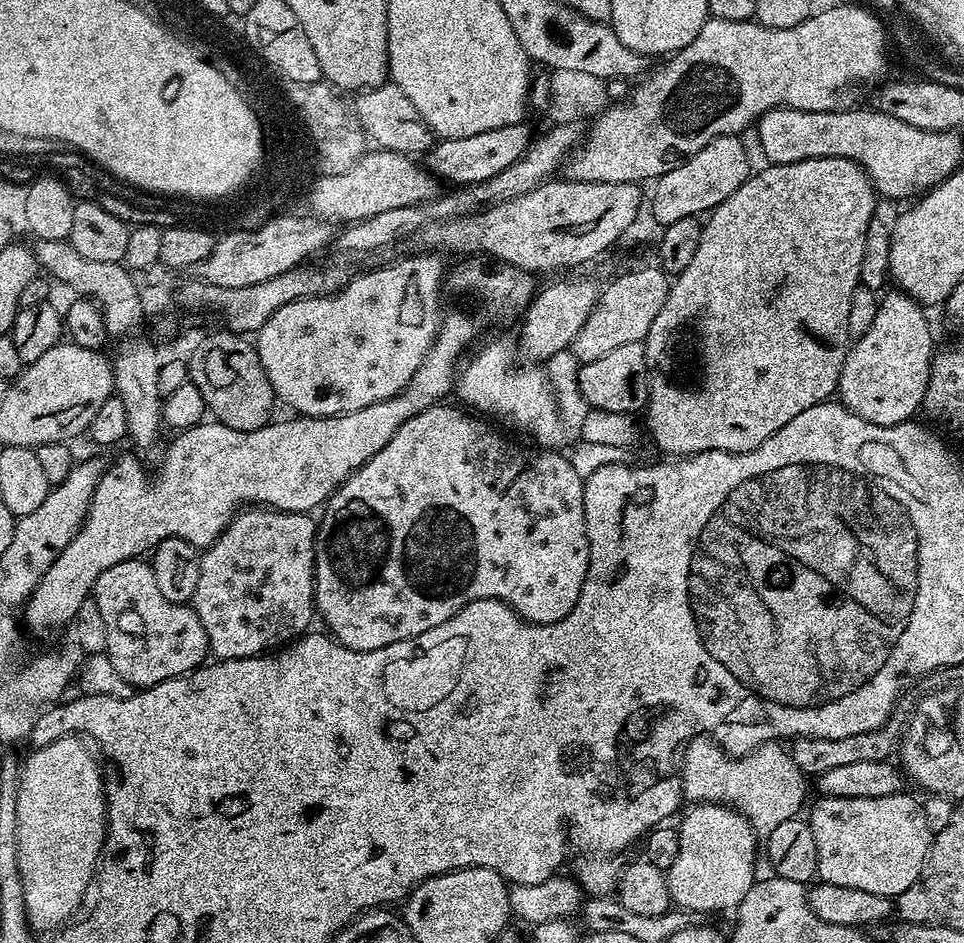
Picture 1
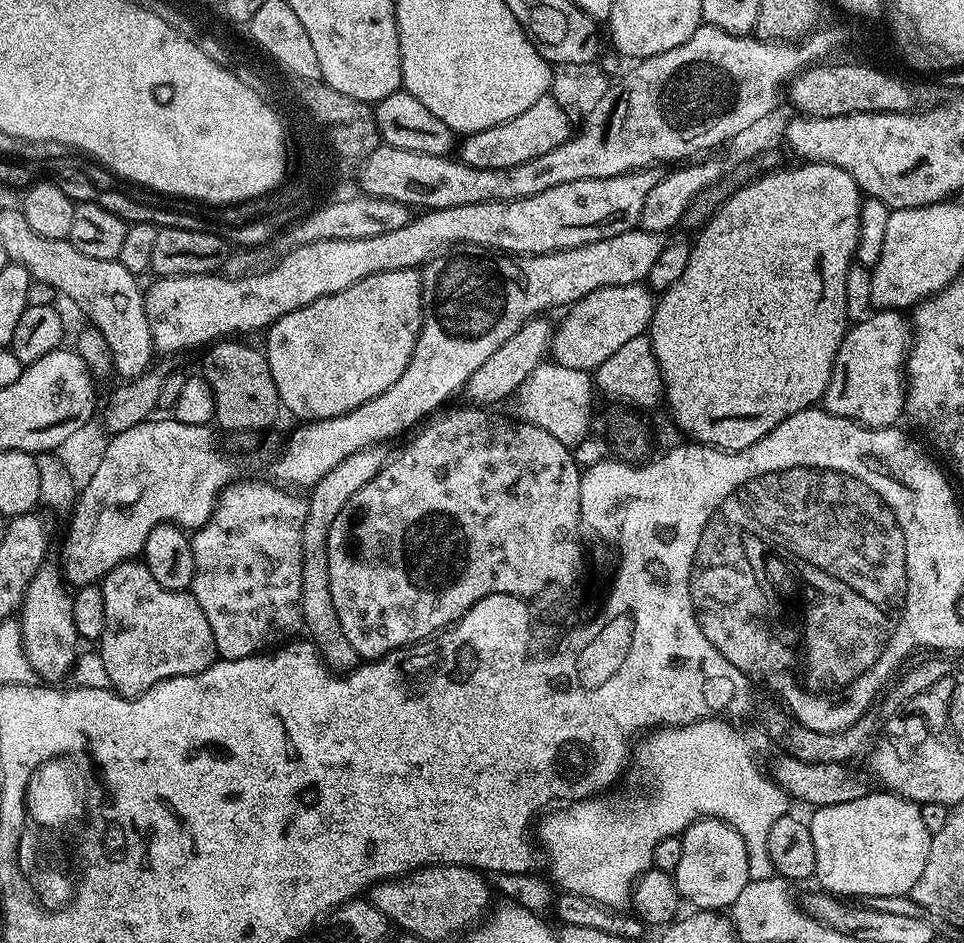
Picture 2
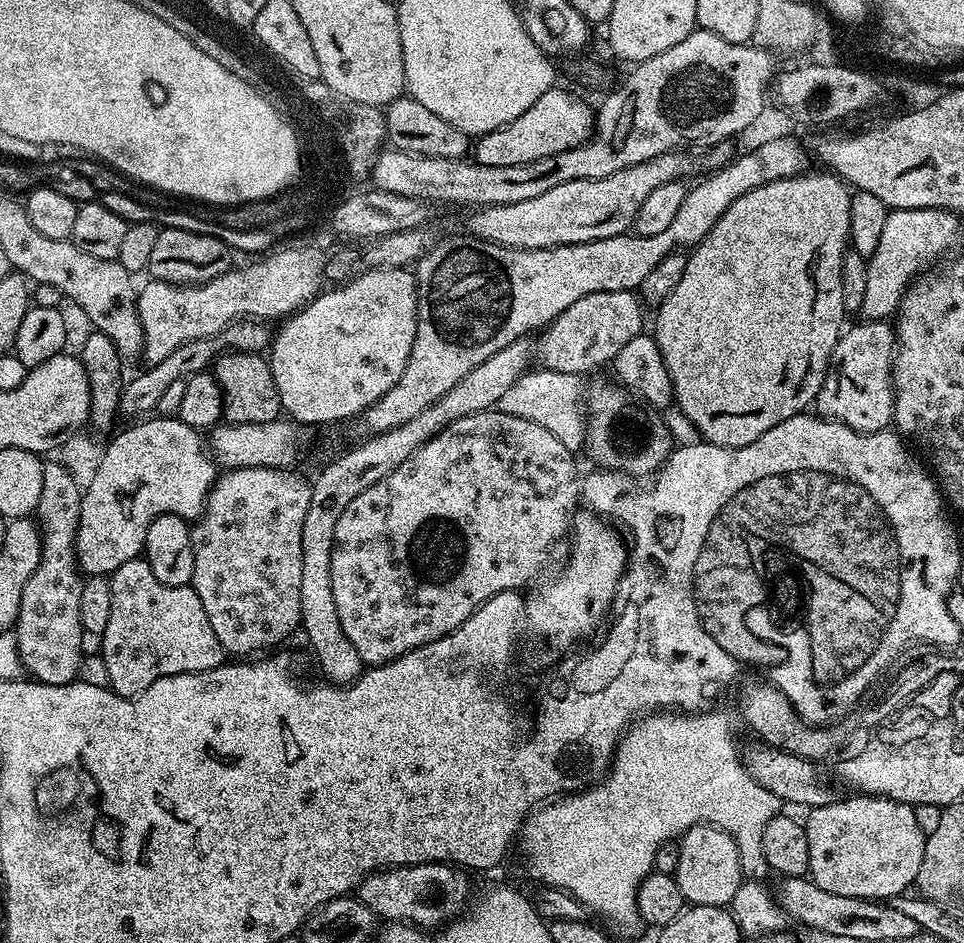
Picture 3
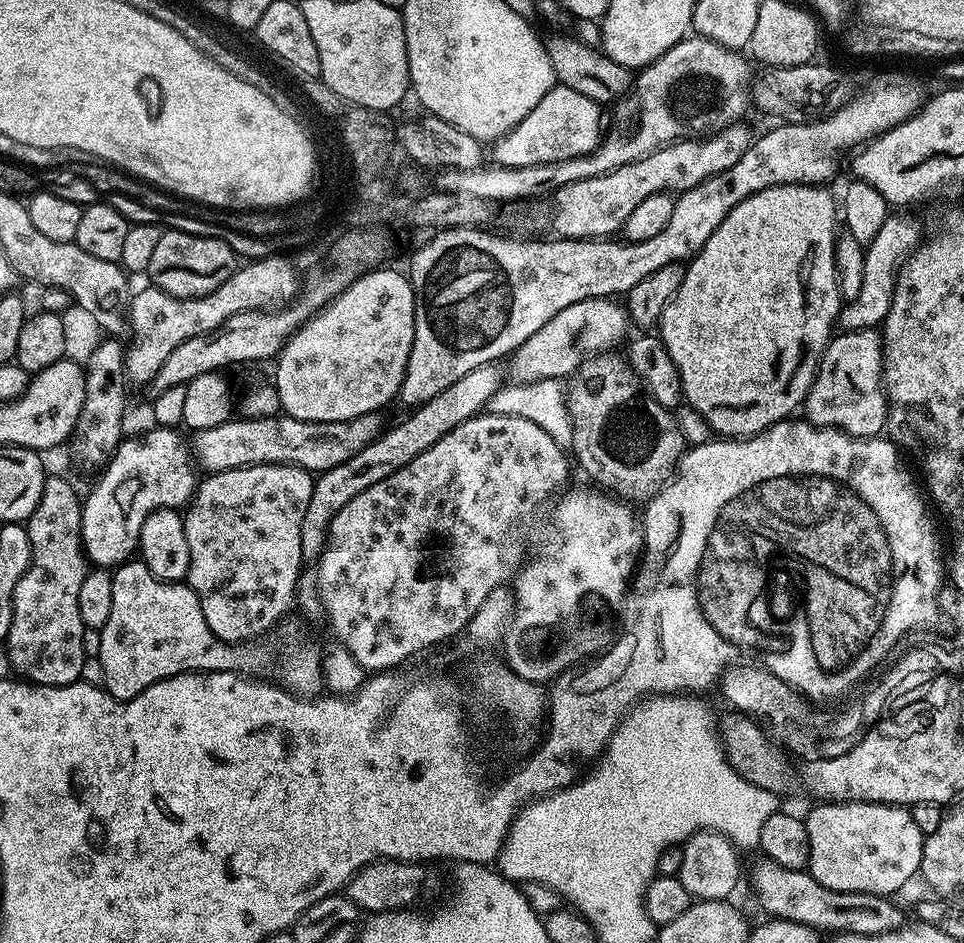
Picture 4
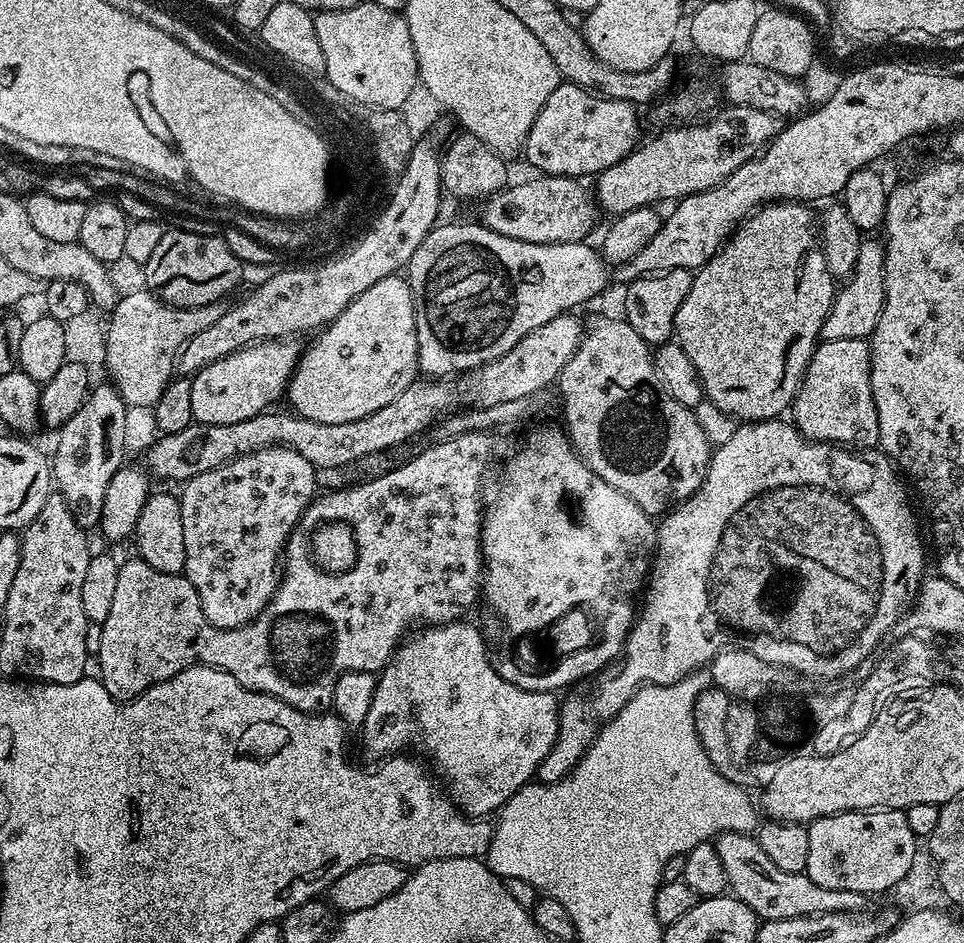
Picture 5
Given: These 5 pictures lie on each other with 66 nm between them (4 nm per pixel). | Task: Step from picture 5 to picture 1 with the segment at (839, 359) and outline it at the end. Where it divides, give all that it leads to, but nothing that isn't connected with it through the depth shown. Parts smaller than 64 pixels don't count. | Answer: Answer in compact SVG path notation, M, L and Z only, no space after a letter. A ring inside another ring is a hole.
M892 290L888 297L881 299L876 306L874 323L866 334L859 336L849 347L846 362L842 362L842 374L838 389L839 403L850 409L856 416L878 426L907 424L917 411L921 411L924 395L932 377L932 328L924 317L925 309L912 297L899 290Z

